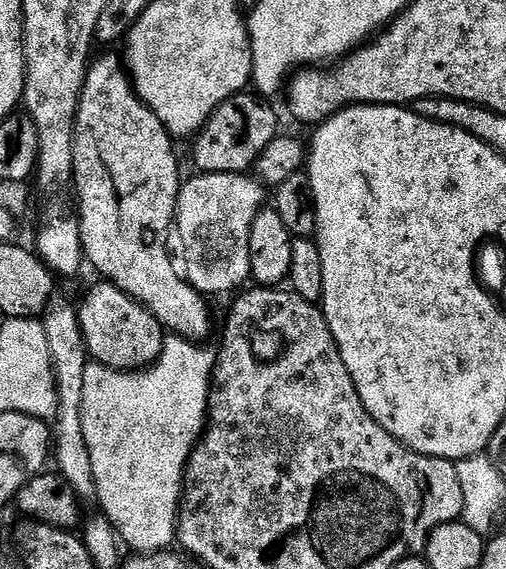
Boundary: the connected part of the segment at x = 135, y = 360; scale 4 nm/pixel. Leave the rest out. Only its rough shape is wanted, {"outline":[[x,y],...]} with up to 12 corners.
{"outline":[[114,284],[77,308],[90,359],[150,368],[163,325]]}

